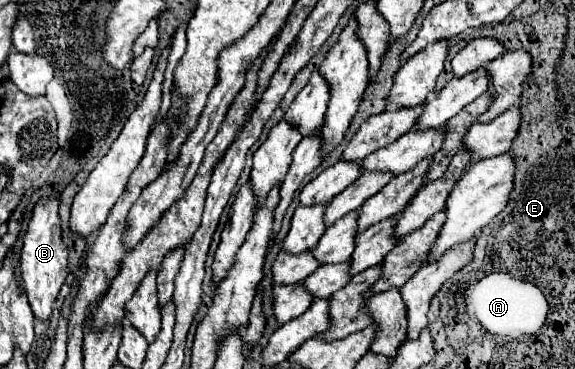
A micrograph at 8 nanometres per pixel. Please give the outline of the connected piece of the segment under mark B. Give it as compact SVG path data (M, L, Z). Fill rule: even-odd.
M60 195L42 197L34 209L32 217L28 221L28 229L24 233L24 247L22 247L22 289L30 301L30 307L38 319L48 319L52 313L52 303L58 297L60 287L64 285L64 279L68 275L68 255L70 247L62 239L62 227L60 227L60 215L58 215Z

